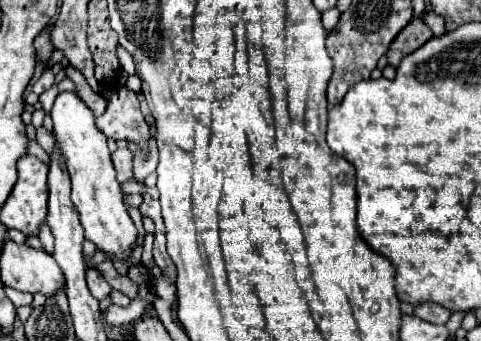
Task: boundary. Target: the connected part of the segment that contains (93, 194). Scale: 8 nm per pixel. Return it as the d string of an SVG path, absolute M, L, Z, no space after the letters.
M60 93L50 115L54 121L54 139L68 163L72 177L72 203L80 213L86 239L92 241L112 261L128 261L136 245L138 231L124 207L124 195L120 183L116 181L106 137L102 131L98 131L92 111L78 99L76 93Z

